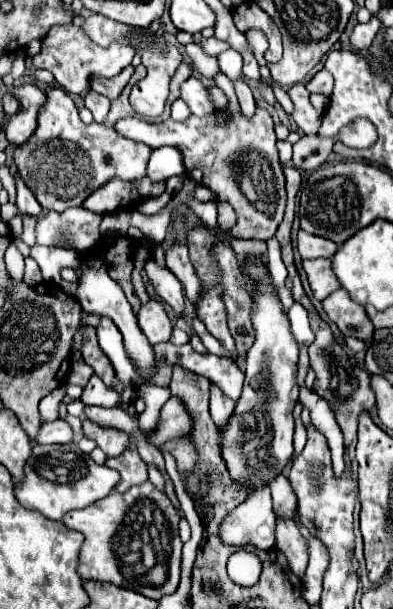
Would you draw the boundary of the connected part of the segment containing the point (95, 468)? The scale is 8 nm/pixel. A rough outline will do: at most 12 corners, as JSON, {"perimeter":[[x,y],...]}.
{"perimeter":[[34,444],[16,496],[50,520],[106,498],[116,470]]}

